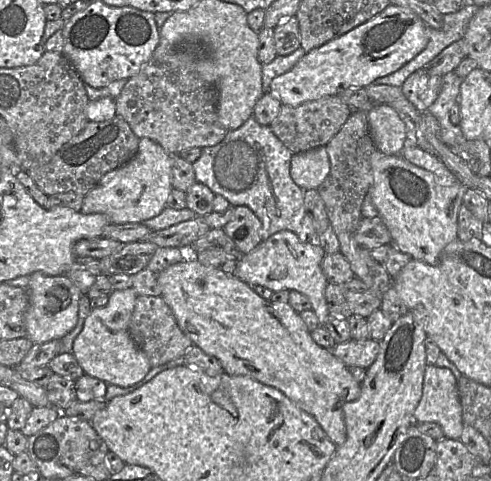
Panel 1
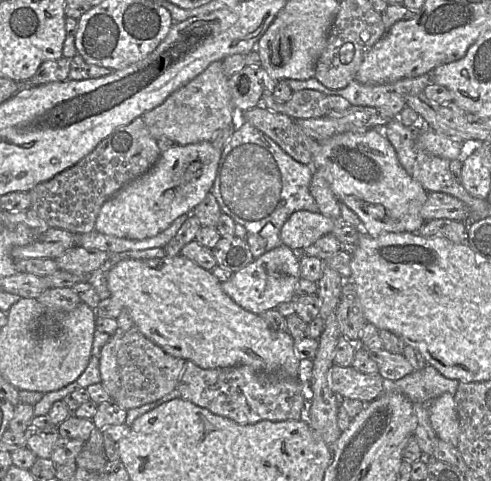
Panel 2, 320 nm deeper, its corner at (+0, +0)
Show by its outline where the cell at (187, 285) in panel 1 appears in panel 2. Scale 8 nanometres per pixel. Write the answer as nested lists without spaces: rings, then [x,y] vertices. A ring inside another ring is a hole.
[[[180,255],[122,260],[111,268],[107,282],[111,296],[129,312],[141,333],[172,356],[190,360],[204,369],[247,365],[268,374],[295,379],[304,376],[303,364],[295,355],[295,341],[290,333],[271,329],[259,315],[239,306],[224,293],[211,271],[192,260]]]

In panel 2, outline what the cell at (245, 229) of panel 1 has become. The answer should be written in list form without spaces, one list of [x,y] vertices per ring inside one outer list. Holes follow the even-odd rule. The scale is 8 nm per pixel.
[[[237,236],[221,237],[212,252],[217,265],[232,273],[243,269],[254,260],[247,241]]]

